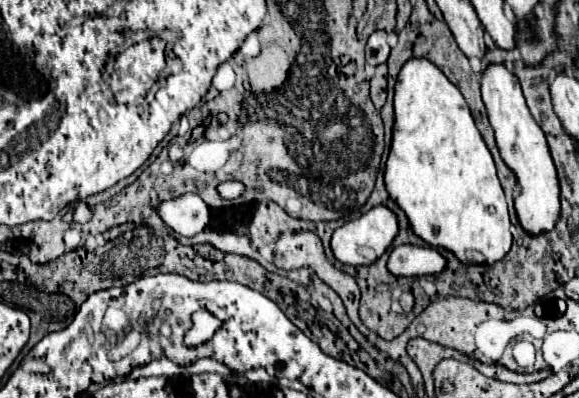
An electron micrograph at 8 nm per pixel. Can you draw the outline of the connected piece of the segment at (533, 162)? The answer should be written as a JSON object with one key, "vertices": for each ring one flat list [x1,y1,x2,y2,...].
{"vertices":[[491,64,483,72,483,84,481,84,481,94,483,94,483,104,487,108,489,124,495,132,495,142,499,148,499,154,503,162,513,170,517,184,521,188,519,196,515,198,515,214,521,224,521,228,529,236,539,236,549,230,559,220,561,212,561,200,559,200,559,180,557,180,557,170,551,160,547,140,539,124,533,120,519,80,513,72,509,72,503,64]]}

